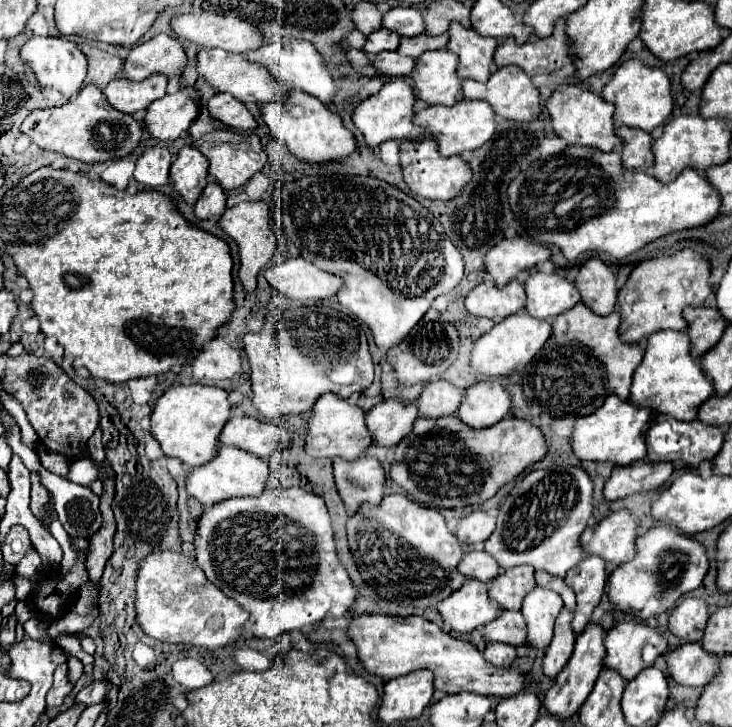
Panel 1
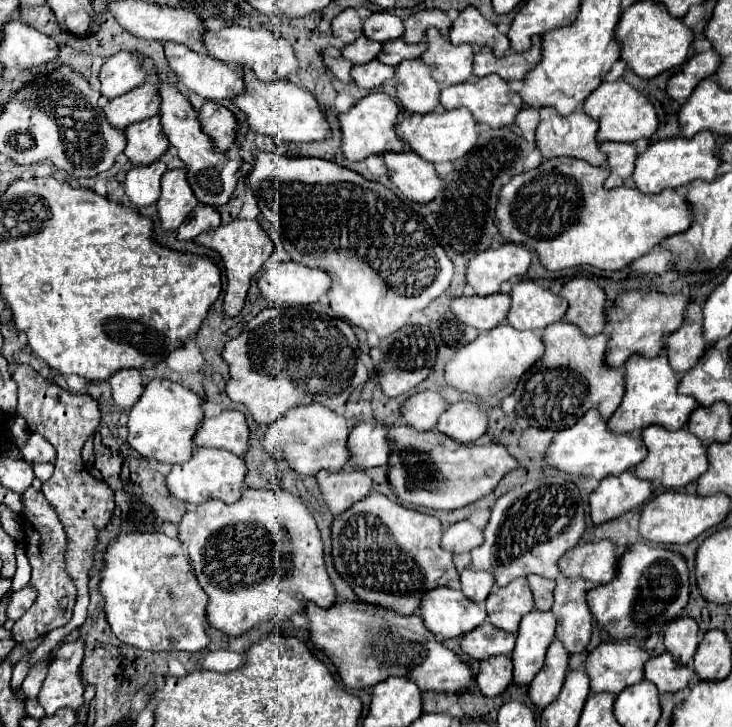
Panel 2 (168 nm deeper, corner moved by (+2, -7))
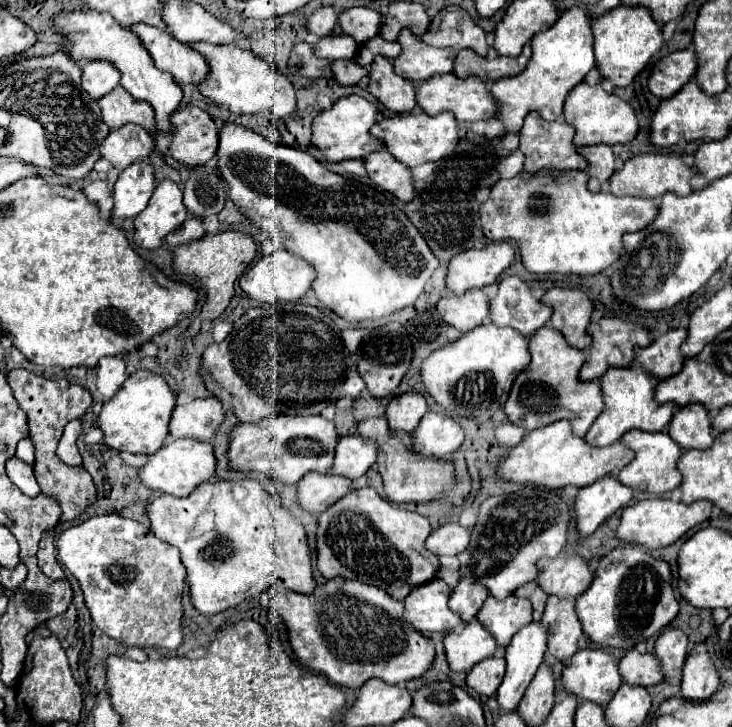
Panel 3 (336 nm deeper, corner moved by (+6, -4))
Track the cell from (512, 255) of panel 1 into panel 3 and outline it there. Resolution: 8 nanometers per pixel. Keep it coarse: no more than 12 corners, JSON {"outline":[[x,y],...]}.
{"outline":[[510,242],[464,250],[448,264],[446,288],[464,294],[494,284],[512,260]]}

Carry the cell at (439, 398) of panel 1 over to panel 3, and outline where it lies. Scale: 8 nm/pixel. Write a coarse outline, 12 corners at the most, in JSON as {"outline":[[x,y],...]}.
{"outline":[[422,394],[394,396],[386,406],[390,430],[414,432],[428,412]]}

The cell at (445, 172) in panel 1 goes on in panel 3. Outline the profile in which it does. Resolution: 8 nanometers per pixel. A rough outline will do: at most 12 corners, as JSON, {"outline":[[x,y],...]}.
{"outline":[[388,150],[364,158],[368,178],[398,200],[412,200],[412,174]]}

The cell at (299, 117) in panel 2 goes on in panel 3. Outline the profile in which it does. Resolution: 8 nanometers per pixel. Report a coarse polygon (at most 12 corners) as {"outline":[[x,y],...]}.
{"outline":[[190,44],[198,92],[234,114],[296,112],[290,80],[236,44]]}

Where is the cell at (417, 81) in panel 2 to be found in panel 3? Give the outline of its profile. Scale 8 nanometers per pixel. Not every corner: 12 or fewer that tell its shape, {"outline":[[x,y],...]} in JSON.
{"outline":[[376,56],[366,90],[388,110],[414,110],[414,84]]}

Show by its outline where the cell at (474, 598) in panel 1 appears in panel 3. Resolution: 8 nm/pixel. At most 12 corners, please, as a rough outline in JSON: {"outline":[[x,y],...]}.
{"outline":[[432,578],[412,588],[404,618],[422,634],[450,632],[462,620],[450,588]]}

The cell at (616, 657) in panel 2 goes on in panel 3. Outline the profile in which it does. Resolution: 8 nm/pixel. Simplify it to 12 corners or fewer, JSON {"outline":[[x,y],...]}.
{"outline":[[578,650],[562,688],[604,706],[622,684],[606,650]]}

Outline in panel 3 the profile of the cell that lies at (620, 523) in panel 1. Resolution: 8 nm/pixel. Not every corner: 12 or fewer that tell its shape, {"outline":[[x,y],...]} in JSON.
{"outline":[[560,554],[538,560],[538,586],[578,598],[592,584],[590,562]]}

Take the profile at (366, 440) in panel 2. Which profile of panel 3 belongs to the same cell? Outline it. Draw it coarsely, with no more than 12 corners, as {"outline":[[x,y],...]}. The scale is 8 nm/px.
{"outline":[[342,436],[332,474],[356,480],[376,462],[378,446]]}

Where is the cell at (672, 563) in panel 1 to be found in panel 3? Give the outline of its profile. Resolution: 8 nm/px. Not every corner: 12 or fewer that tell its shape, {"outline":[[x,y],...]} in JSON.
{"outline":[[640,546],[576,598],[586,636],[632,648],[676,618],[670,566]]}

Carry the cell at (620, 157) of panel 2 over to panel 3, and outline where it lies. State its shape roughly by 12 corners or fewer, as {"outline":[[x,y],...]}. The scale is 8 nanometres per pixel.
{"outline":[[606,144],[578,148],[588,162],[588,190],[600,192],[614,174],[616,156]]}

